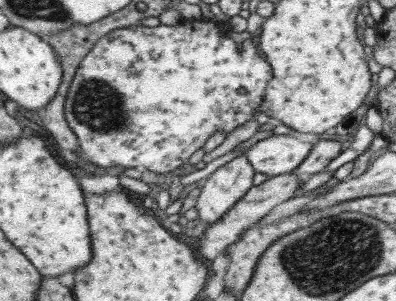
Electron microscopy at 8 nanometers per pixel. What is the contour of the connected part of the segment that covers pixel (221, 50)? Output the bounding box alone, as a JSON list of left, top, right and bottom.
[65,18,272,175]

